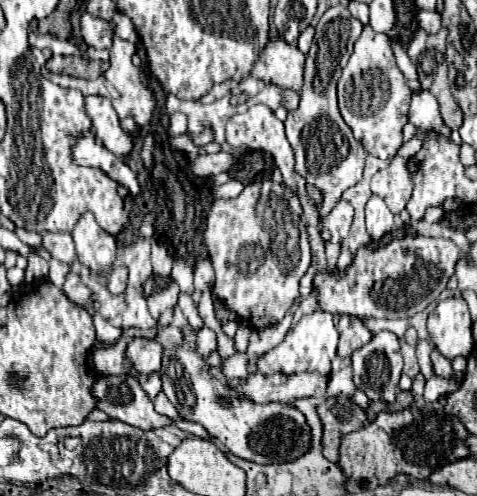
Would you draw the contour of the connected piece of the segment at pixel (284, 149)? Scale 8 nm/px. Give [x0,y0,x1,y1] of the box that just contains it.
[225,106,297,196]

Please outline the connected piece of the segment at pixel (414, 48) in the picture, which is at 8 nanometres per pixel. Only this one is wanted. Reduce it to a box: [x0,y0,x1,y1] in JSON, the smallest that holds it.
[407,30,427,63]

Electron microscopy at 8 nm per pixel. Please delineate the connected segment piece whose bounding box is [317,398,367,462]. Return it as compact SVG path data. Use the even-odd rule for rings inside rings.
M327 398L317 406L317 414L323 424L323 456L331 462L337 462L341 436L363 428L363 424L367 422L365 412L351 398L341 398L341 404L337 398Z

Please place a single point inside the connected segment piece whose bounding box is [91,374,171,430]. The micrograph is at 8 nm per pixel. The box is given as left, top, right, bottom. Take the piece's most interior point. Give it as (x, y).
(120, 397)

